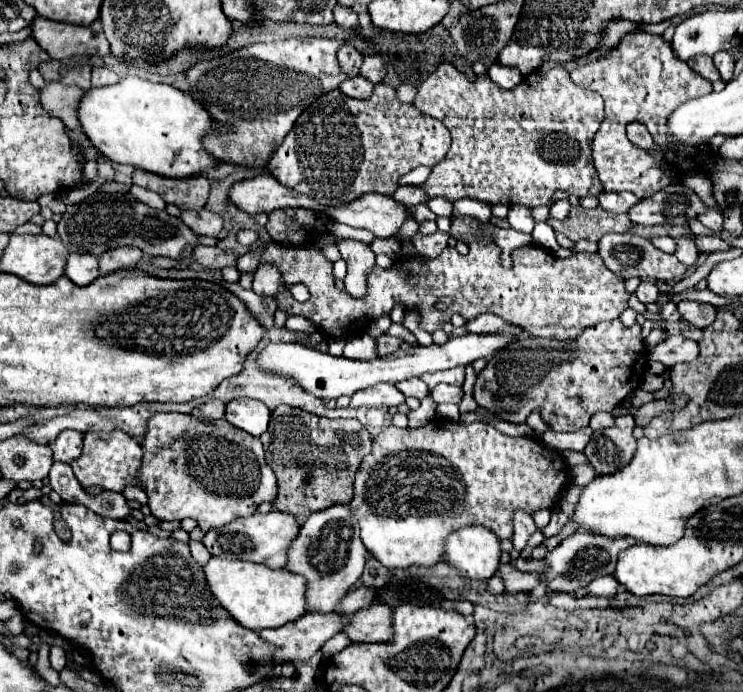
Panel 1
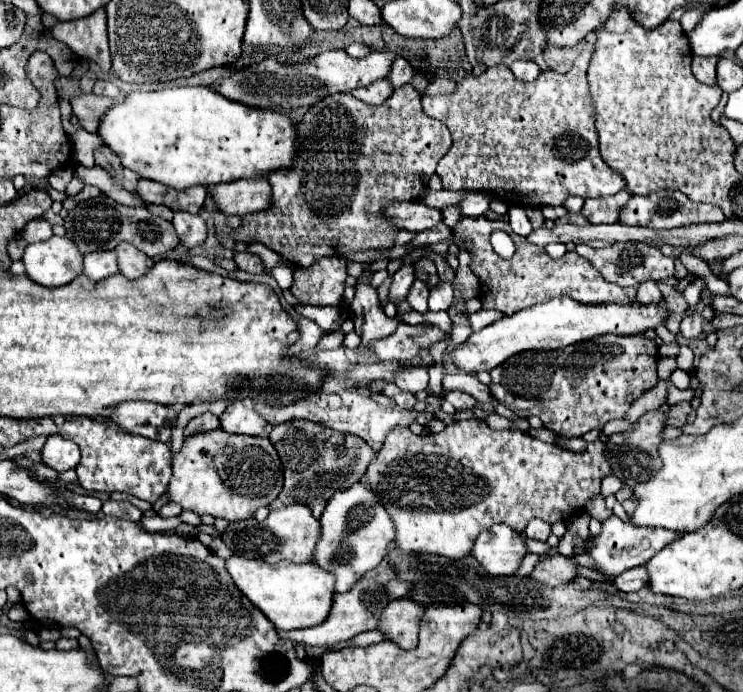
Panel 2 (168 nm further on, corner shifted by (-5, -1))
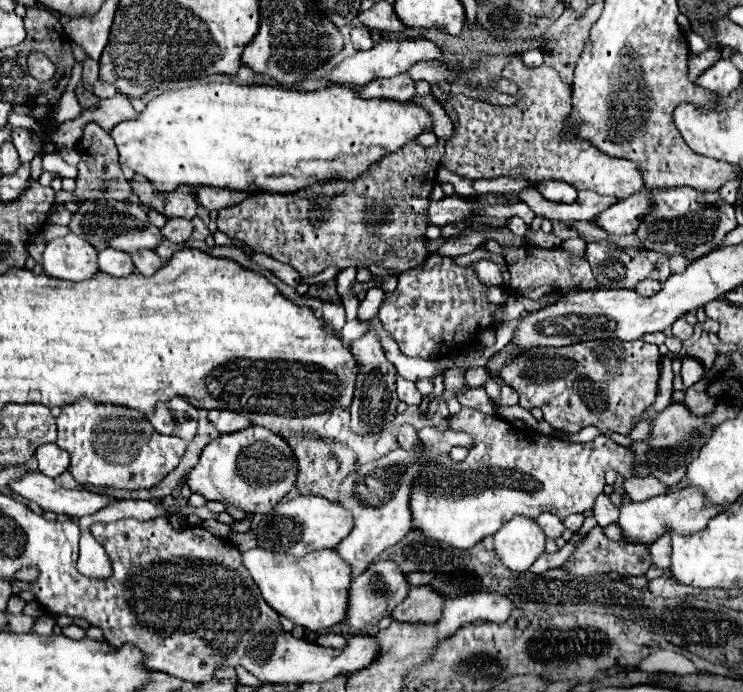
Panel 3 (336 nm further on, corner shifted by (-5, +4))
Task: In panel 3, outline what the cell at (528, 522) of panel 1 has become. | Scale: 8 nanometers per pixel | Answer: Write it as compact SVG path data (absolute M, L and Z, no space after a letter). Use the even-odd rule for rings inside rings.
M541 514L535 518L535 522L543 528L547 538L559 538L565 532L565 524L561 518L555 518L555 514Z

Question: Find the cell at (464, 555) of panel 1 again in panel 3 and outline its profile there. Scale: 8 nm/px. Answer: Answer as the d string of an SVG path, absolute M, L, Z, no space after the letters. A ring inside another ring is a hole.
M515 516L495 536L495 552L513 572L525 572L545 550L545 534L539 524L525 516Z

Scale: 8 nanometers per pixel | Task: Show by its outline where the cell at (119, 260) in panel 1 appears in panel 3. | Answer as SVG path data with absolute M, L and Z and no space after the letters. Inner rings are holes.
M153 250L133 252L131 254L131 260L133 260L137 272L141 272L143 276L151 276L151 274L155 274L163 266L163 260Z

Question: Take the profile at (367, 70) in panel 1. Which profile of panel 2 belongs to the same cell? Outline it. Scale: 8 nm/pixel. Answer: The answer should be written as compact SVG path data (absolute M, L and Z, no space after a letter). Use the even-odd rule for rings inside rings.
M397 55L397 57L395 57L395 61L393 61L393 65L391 65L391 71L389 71L387 79L389 79L389 83L391 83L393 87L399 87L399 85L409 83L413 75L415 75L415 73L413 73L411 65L409 65L403 57L399 57L399 55Z

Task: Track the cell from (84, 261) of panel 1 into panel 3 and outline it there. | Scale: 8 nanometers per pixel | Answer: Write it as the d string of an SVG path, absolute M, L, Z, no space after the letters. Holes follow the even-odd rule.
M107 248L107 250L99 252L99 270L107 272L111 276L129 276L135 272L135 266L127 252Z

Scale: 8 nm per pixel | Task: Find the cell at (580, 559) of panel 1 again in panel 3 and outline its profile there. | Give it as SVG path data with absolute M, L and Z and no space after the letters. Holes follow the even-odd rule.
M673 490L665 496L657 496L647 502L623 504L617 524L621 526L627 542L653 544L665 532L669 532L669 530L665 530L665 524L669 524L671 530L677 534L695 534L695 532L703 530L707 526L707 522L711 518L715 518L715 514L721 514L725 508L727 506L707 506L707 502L703 502L703 494L699 494L699 490Z

